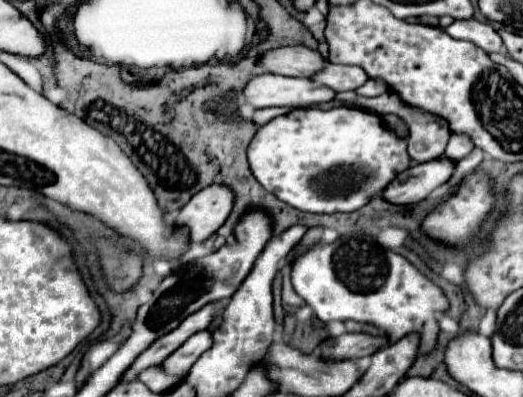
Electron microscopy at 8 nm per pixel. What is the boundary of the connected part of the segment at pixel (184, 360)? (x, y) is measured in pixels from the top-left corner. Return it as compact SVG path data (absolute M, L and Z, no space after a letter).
M199 331L195 333L193 337L189 337L175 353L171 353L165 361L163 361L163 367L167 373L171 375L179 375L179 377L185 377L191 369L191 365L197 361L197 357L207 351L213 343L213 337L211 337L211 331Z

